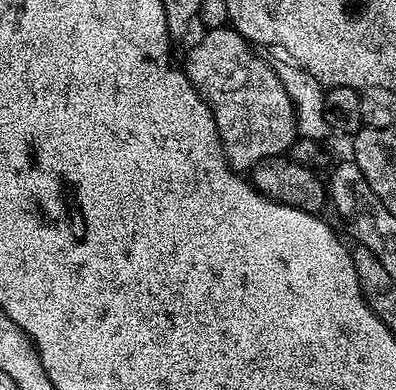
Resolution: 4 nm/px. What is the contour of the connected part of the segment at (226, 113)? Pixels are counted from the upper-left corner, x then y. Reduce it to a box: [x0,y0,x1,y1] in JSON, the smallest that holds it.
[182,28,298,172]

